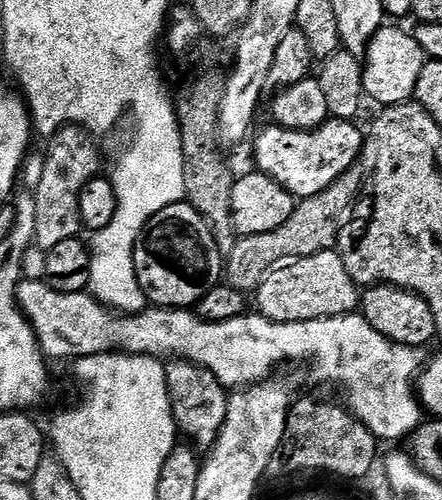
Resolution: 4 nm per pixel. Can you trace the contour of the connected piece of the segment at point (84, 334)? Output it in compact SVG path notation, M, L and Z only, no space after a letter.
M23 279L18 285L17 294L18 306L34 327L34 337L42 347L42 355L51 361L69 361L71 358L95 356L105 352L124 352L127 356L177 358L198 364L211 372L227 389L237 390L271 379L273 372L270 371L289 360L307 360L316 379L323 380L326 384L338 384L345 407L354 413L354 417L372 433L375 440L405 441L424 420L424 409L415 392L416 377L424 367L423 349L393 344L391 340L384 338L384 334L372 330L372 326L368 326L361 314L283 324L257 314L243 314L228 322L212 322L200 319L193 311L180 308L150 306L133 314L119 314L117 311L107 310L86 292L54 292L40 280Z

